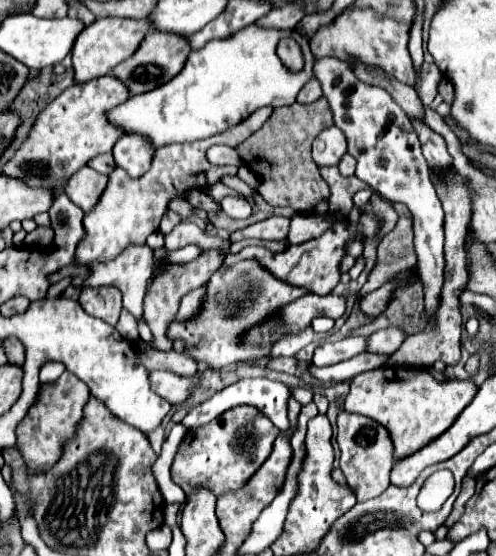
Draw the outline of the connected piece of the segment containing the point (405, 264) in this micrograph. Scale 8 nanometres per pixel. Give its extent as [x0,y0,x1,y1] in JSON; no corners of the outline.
[358,211,416,298]

